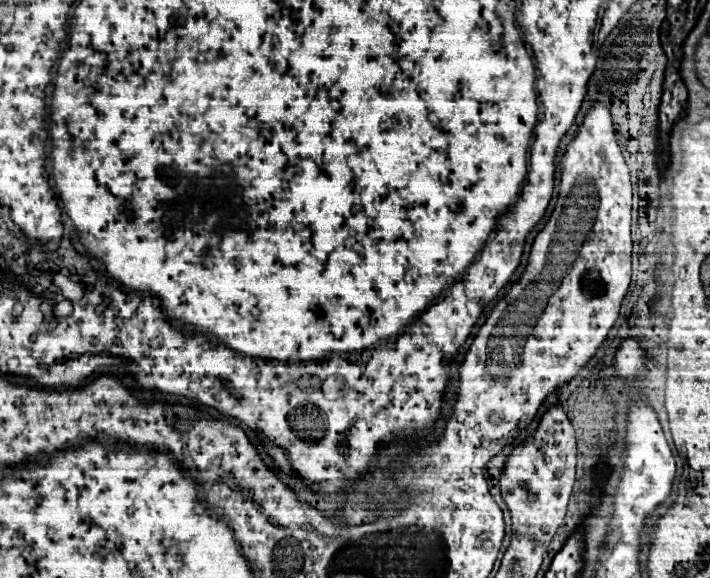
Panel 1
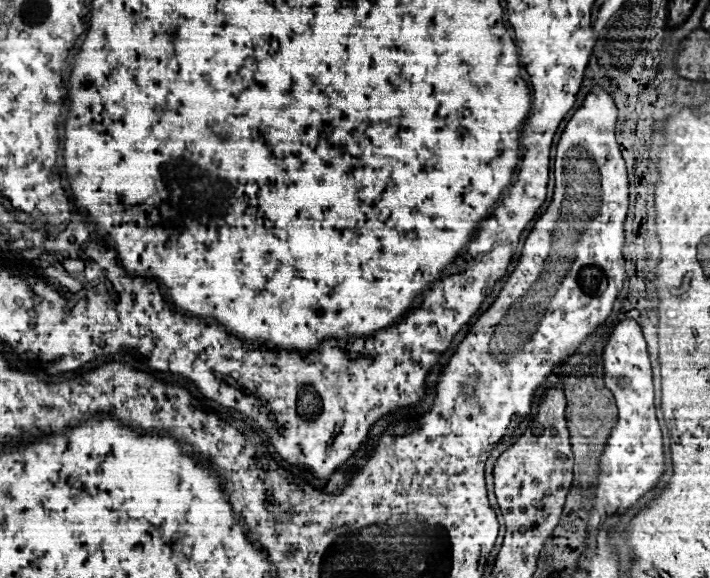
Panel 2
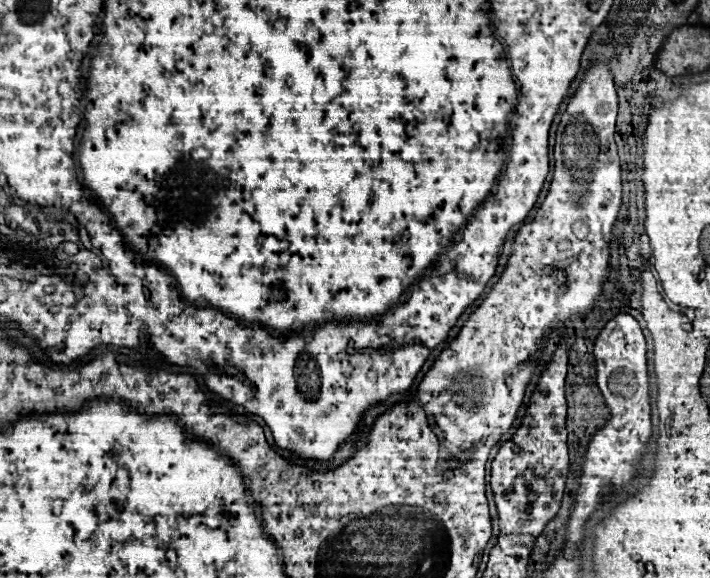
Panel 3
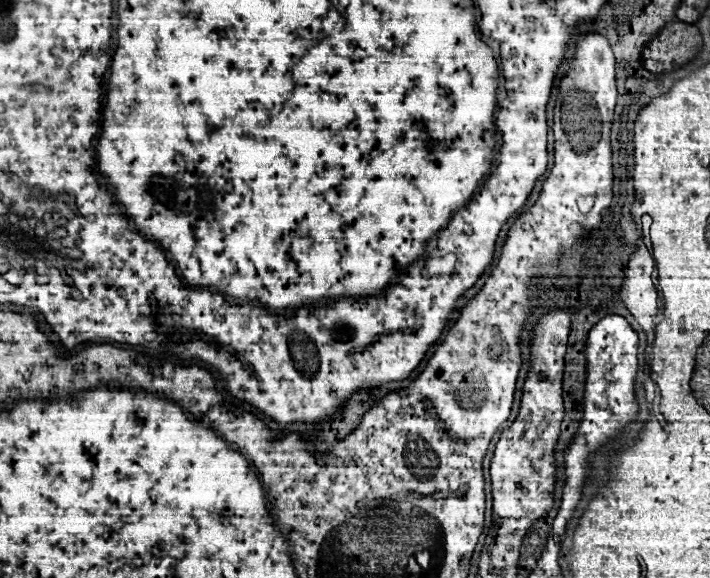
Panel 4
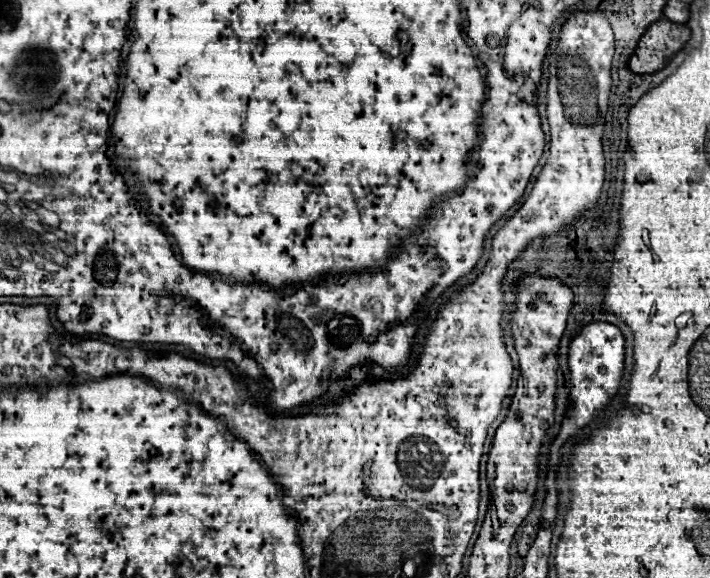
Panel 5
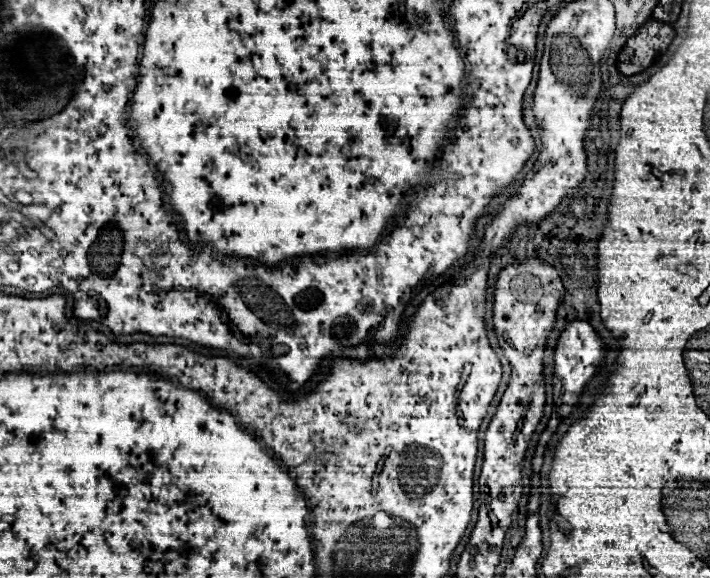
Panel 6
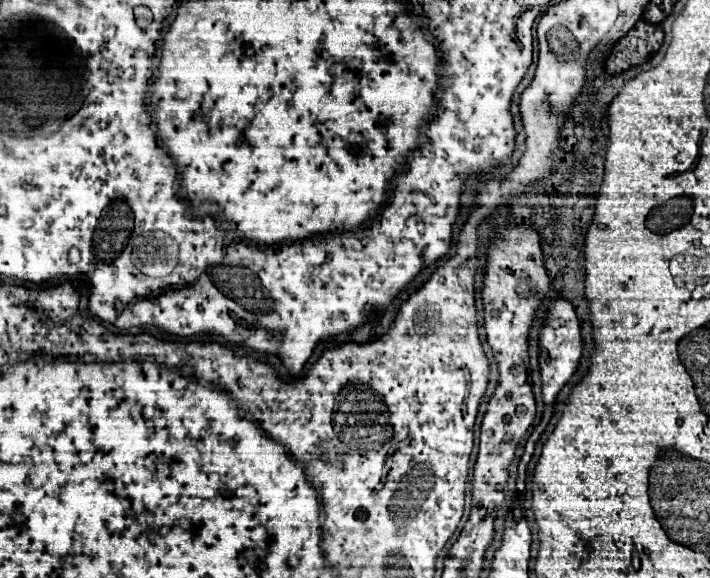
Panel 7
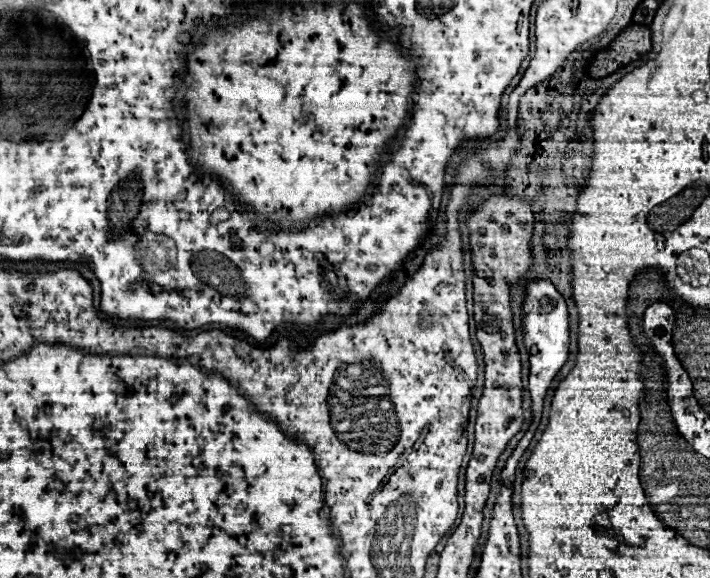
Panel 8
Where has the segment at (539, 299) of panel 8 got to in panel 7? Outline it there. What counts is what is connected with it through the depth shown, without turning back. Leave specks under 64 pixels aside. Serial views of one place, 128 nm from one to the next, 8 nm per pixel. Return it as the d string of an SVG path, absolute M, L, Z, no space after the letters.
M556 300L552 304L552 308L548 310L546 326L544 326L544 330L540 334L540 372L542 372L542 395L545 407L539 425L535 427L533 433L526 441L524 453L518 464L517 490L522 495L526 494L526 471L532 459L536 444L554 414L553 410L559 392L568 384L568 380L578 370L580 358L582 358L582 346L584 346L584 342L582 342L582 336L580 336L580 324L578 324L574 306L570 302L566 302L566 300Z

